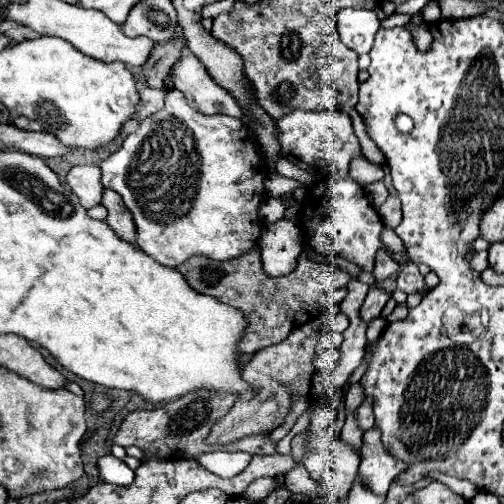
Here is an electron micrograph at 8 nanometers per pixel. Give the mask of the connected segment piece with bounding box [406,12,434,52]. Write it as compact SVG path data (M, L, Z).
M418 12L418 14L414 14L414 16L410 18L410 22L406 24L406 30L410 30L410 34L412 34L414 44L416 44L418 50L426 52L426 50L432 46L434 38L432 38L432 32L430 32L428 22L424 22L422 12Z

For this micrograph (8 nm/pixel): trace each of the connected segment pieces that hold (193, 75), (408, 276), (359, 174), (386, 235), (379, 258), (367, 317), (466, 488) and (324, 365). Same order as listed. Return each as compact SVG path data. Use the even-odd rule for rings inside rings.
M182 52L182 56L168 70L168 78L174 88L178 88L188 102L192 102L192 108L200 110L202 114L228 114L236 118L242 116L242 108L234 96L220 88L212 76L208 76L204 64L200 64L192 52Z
M410 260L406 264L402 264L398 280L396 280L398 290L410 294L410 292L418 292L422 288L422 276L418 274L418 266L412 264Z
M364 156L353 158L350 162L349 174L362 186L382 180L384 178L384 170L382 166L368 162Z
M384 226L384 230L382 230L382 242L384 242L384 246L388 246L392 252L404 252L402 240L396 236L396 232L394 232L390 226Z
M378 250L378 254L376 254L376 264L374 264L374 276L376 276L376 278L382 278L382 280L384 280L384 278L396 274L398 268L400 268L400 264L398 264L388 252Z
M370 288L366 300L364 300L362 308L360 308L360 318L362 318L362 322L368 324L370 320L378 318L380 312L382 312L382 308L384 308L384 304L388 302L388 298L390 298L390 292L384 292L384 290L380 290L380 288Z
M430 472L428 477L444 483L453 492L460 494L469 500L471 500L478 492L480 492L480 489L468 480L461 480L439 472Z
M338 348L324 350L324 352L316 354L314 366L316 366L318 370L334 370L336 364L338 364L338 358L340 358L340 350L338 350Z

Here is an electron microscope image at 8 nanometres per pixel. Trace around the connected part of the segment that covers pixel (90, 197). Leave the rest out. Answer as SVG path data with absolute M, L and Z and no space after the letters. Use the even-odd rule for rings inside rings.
M74 166L68 172L68 184L72 192L80 198L80 204L84 208L92 208L100 204L102 198L102 182L100 182L100 168L94 166L94 172L88 172L90 166Z

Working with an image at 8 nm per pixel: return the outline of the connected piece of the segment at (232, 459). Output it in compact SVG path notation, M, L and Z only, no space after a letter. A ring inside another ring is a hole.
M210 452L210 454L200 454L200 456L194 456L192 460L196 464L200 464L202 468L222 476L222 478L232 478L236 474L240 474L248 462L250 462L250 454L244 454L244 452Z

